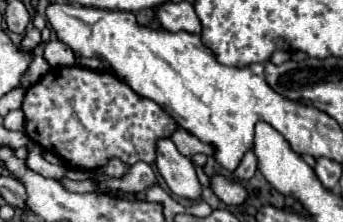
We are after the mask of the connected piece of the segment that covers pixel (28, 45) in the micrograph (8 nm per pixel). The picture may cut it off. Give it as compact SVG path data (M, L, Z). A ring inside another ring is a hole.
M29 27L29 29L25 31L25 35L23 35L23 41L21 41L21 45L19 45L19 51L23 51L23 53L33 53L33 49L35 49L39 43L41 43L41 31L35 29L35 27Z

